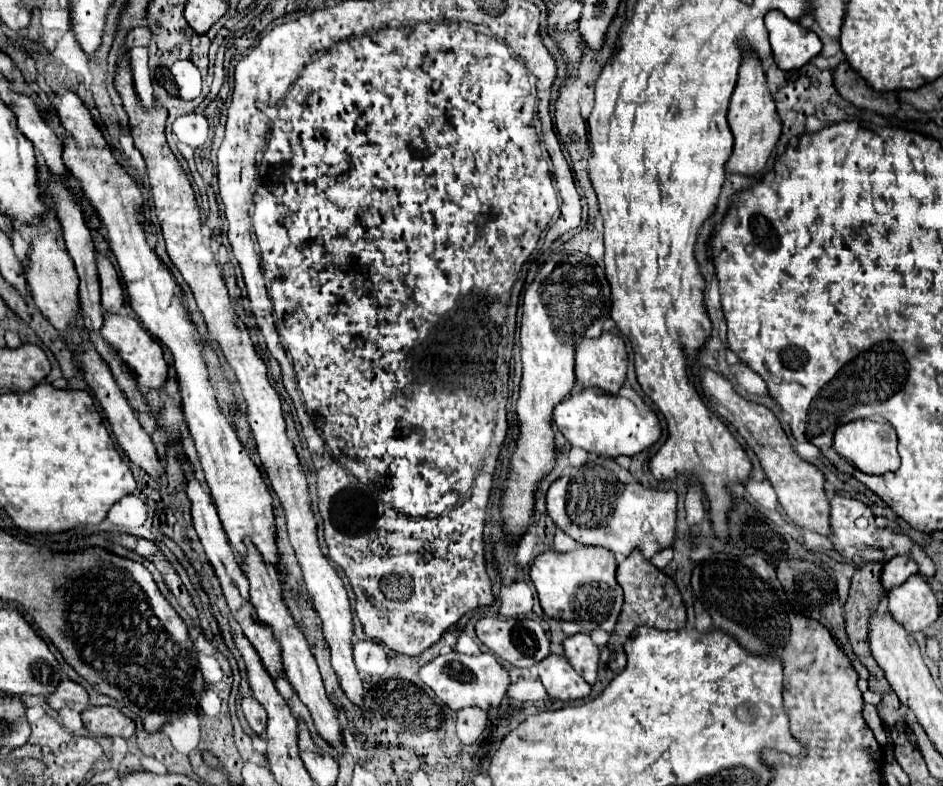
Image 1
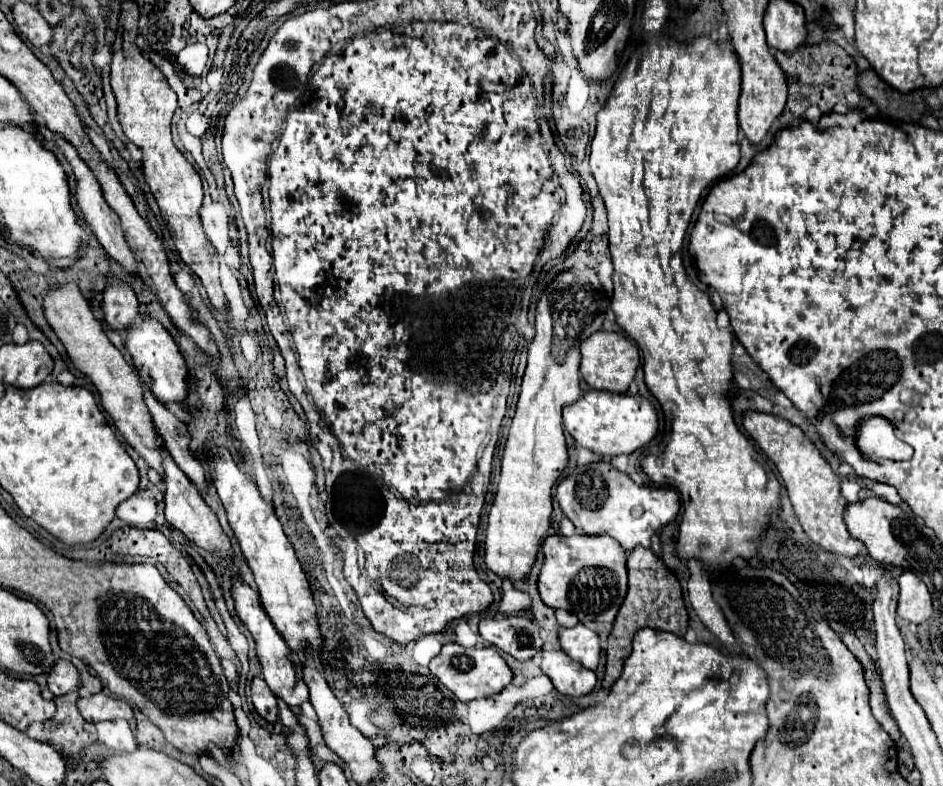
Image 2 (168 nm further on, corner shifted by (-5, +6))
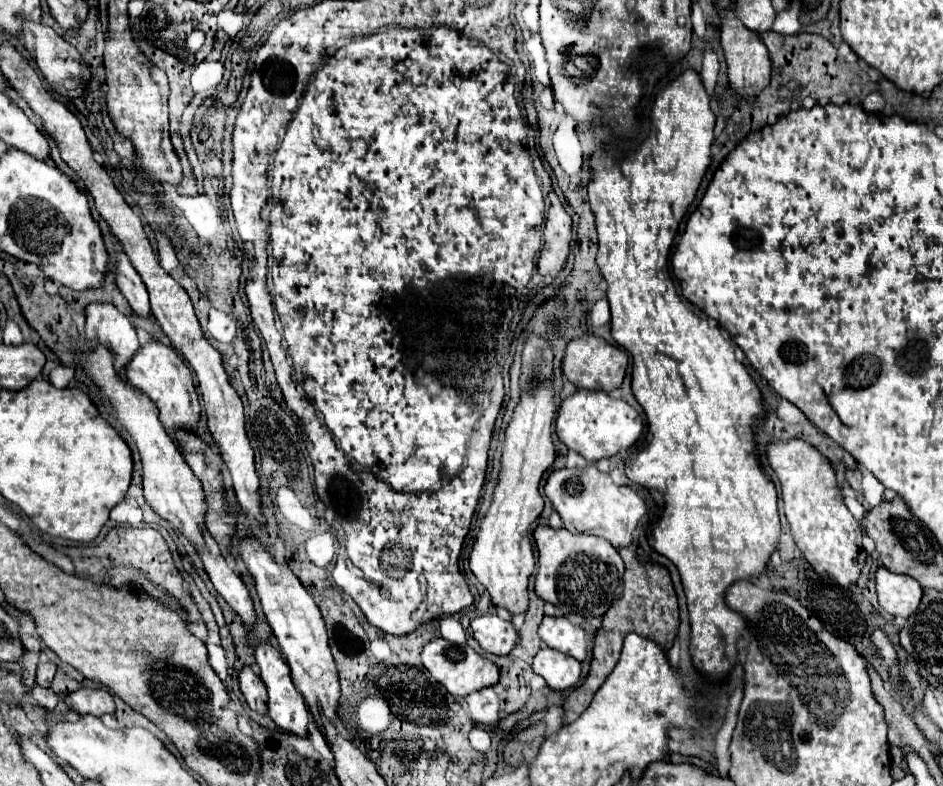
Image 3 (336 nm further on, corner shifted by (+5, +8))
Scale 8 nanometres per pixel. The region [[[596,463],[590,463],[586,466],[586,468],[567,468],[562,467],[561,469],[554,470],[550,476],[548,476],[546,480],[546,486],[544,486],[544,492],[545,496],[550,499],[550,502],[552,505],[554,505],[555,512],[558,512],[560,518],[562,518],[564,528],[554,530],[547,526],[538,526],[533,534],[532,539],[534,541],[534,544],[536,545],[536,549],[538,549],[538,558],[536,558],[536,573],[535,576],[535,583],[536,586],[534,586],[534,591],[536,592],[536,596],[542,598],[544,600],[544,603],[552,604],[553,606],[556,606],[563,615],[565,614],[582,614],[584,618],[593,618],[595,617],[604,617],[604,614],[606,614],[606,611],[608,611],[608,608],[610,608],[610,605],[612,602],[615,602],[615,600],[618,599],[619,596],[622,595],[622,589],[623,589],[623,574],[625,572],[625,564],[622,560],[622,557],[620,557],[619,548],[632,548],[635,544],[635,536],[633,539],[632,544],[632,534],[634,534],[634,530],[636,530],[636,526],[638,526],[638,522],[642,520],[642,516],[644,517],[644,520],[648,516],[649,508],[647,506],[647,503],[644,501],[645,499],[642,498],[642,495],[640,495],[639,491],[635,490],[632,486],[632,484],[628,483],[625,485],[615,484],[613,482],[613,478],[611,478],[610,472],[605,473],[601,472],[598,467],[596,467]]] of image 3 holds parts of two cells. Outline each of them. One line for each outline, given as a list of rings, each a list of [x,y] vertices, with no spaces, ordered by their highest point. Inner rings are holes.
[[[590,463],[586,468],[571,469],[562,467],[561,469],[554,470],[546,480],[546,486],[544,486],[545,496],[554,505],[555,512],[558,512],[560,518],[562,518],[566,530],[572,533],[586,533],[591,536],[604,538],[616,549],[632,548],[635,544],[635,536],[632,544],[632,534],[634,534],[638,522],[642,520],[642,516],[645,520],[649,514],[647,503],[639,491],[633,488],[632,484],[628,483],[618,486],[618,484],[613,482],[610,472],[601,472],[596,466],[596,463]]]
[[[538,526],[532,539],[538,549],[534,591],[544,603],[556,606],[563,615],[582,614],[584,618],[604,617],[612,602],[622,595],[625,564],[619,550],[610,542],[586,533],[572,533],[566,528],[554,530]]]

